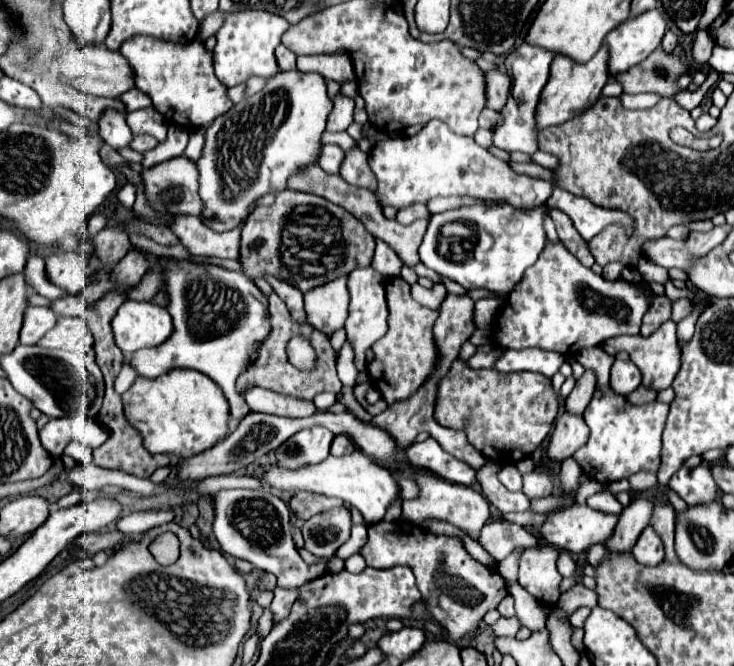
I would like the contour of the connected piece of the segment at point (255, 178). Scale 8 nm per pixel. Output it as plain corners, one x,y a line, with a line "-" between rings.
279,72
269,78
267,86
243,100
243,108
237,104
231,112
217,116
205,128
205,146
203,156
197,160
199,168
199,196
203,200
203,210
199,214
201,222
213,232
229,232
239,228
249,212
255,208
255,202
271,192
281,192
287,188
289,176
305,170
311,164
319,162
323,148
321,134
325,132
325,120
333,108
333,102
327,96
325,80
317,72

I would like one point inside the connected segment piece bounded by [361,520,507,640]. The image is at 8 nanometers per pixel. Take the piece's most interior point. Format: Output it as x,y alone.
458,594

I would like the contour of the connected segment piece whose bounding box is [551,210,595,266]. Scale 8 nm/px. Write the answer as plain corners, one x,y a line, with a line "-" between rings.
551,210
551,218
557,226
557,234
559,238
563,240
563,244
567,244
569,252
573,252
583,264
587,266
593,266
595,260
593,260
593,254
589,252
589,246
587,246
587,240
583,240
583,236
575,230
575,226
571,224
571,218
567,218
563,212
559,210

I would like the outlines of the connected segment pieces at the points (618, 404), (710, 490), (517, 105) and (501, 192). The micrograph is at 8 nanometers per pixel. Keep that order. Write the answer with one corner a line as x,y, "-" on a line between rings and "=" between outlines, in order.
599,346
587,348
581,354
581,364
595,372
597,384
595,384
593,398
591,398
587,410
583,412
583,420
585,420
585,424
589,424
591,434
589,434
587,444
581,446
573,454
573,458
583,468
585,476
589,476
591,480
603,482
603,484
611,484
615,480
629,478
631,474
641,472
641,470
649,470
649,472
659,470
661,432
663,432
667,412
669,412
669,404
653,400
649,404
635,406
635,404
629,404
623,396
615,394
609,386
609,371
614,360
614,356
608,355
=
699,464
695,468
681,466
671,476
669,488
673,488
689,506
707,504
717,496
717,484
707,464
=
521,44
517,50
513,50
507,58
505,58
505,70
511,78
511,88
509,88
509,98
507,104
501,110
503,116
503,126
493,130
493,144
501,150
519,150
519,152
527,152
533,154
537,150
537,126
535,126
535,108
539,102
539,94
543,90
543,86
547,84
549,78
549,64
553,60
553,52
529,46
529,44
=
431,120
411,138
393,138
373,144
369,154
371,170
379,180
377,198
383,206
403,208
411,202
427,202
435,196
475,196
483,200
507,200
515,208
535,208
551,196
551,182
515,174
507,162
495,158
473,138
455,136
447,124

